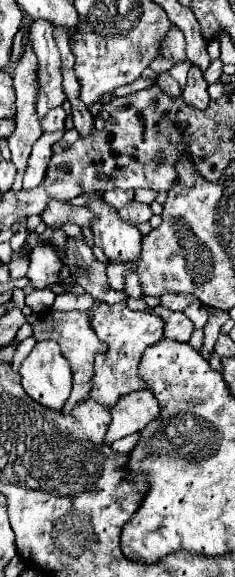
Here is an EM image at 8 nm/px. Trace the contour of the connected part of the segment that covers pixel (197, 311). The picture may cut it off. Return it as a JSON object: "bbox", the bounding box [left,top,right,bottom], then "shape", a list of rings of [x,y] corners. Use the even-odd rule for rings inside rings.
{"bbox":[183,300,207,330],"shape":[[[195,300],[191,306],[187,306],[185,310],[183,310],[191,320],[193,320],[193,324],[195,324],[195,328],[197,330],[201,330],[201,328],[205,328],[205,324],[207,324],[207,306],[205,304],[201,304],[199,300]]]}

